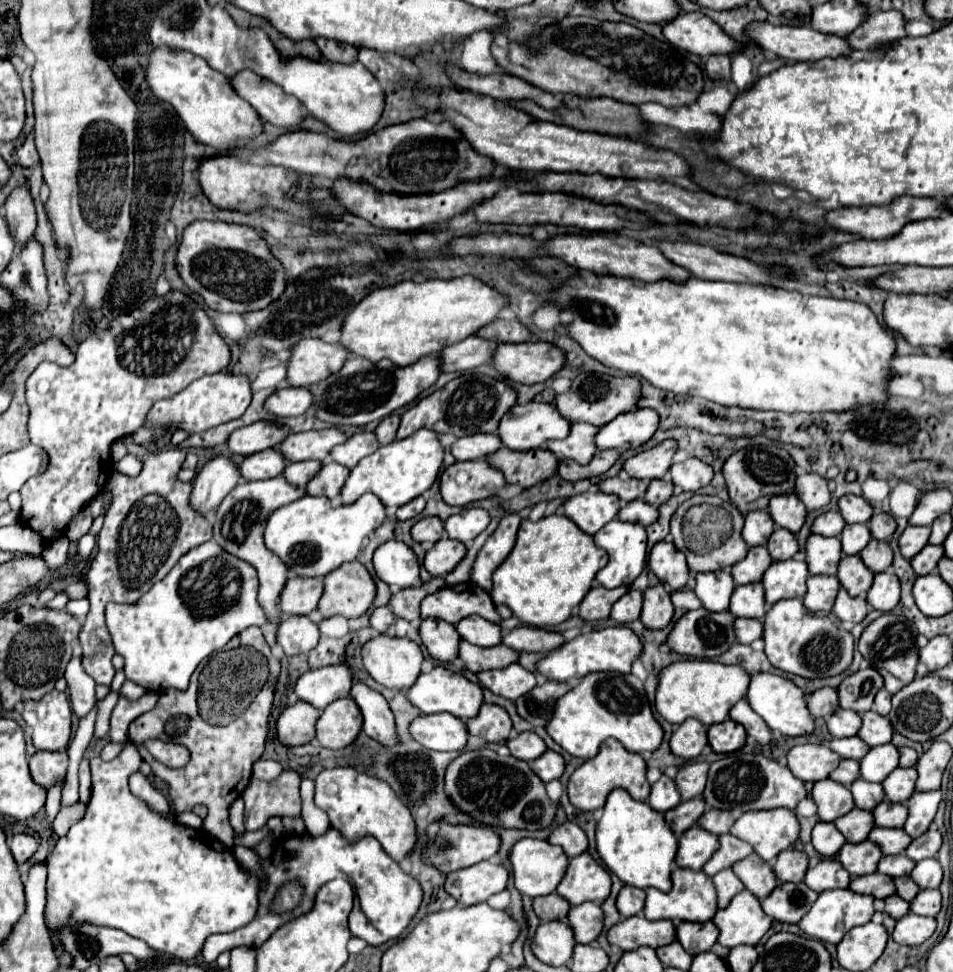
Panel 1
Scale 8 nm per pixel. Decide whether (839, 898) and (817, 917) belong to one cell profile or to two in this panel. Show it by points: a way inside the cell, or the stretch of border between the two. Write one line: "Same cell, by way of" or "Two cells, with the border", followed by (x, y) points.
Same cell, by way of (819, 919)

